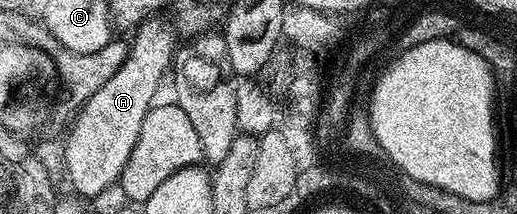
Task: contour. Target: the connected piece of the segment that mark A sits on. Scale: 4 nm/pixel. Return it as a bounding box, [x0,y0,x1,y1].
[64,16,176,198]

